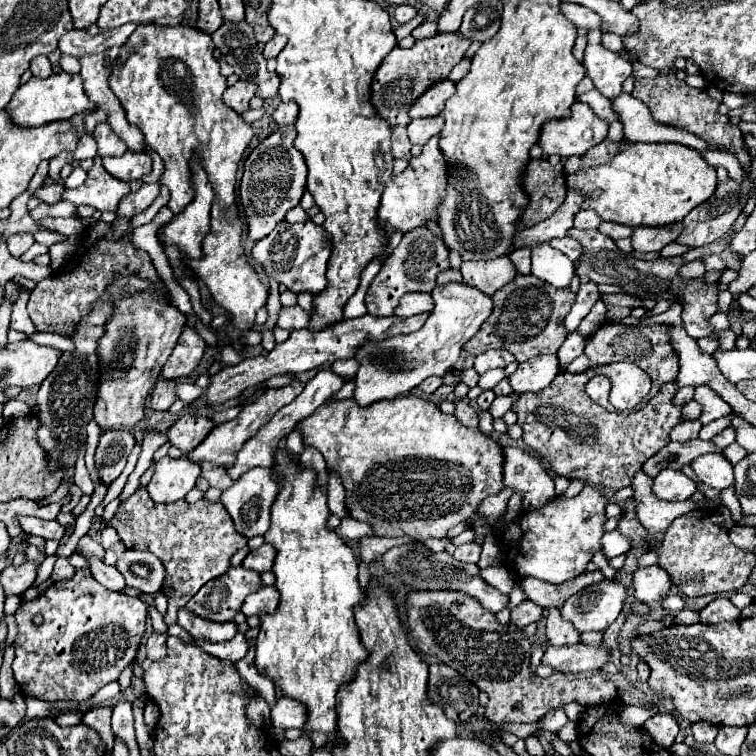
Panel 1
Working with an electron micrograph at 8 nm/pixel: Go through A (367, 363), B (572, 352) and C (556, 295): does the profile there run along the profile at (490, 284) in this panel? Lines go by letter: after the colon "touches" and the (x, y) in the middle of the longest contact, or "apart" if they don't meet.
A: touches (476, 288)
B: apart
C: touches (504, 285)

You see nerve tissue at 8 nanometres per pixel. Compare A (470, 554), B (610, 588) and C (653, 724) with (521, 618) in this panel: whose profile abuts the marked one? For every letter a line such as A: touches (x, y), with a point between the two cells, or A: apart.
A: apart
B: apart
C: apart

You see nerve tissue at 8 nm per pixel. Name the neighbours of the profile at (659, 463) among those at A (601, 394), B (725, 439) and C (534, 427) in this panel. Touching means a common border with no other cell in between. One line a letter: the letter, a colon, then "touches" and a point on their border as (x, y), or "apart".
A: apart
B: touches (717, 445)
C: touches (654, 454)

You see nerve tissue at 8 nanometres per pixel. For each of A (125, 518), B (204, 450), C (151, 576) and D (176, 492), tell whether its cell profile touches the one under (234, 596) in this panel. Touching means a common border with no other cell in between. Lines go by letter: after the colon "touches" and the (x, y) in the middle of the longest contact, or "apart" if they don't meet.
A: touches (207, 582)
B: apart
C: apart
D: apart

